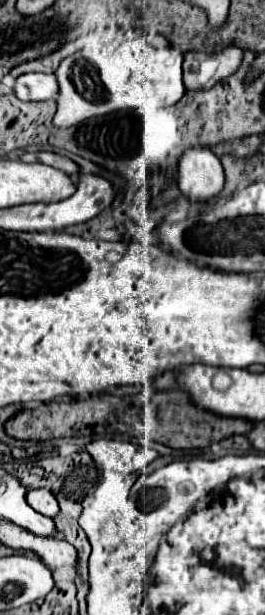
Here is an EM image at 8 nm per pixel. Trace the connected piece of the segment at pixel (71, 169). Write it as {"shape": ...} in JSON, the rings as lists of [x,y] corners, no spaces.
{"shape":[[[40,150],[40,152],[34,152],[34,154],[22,154],[20,160],[24,162],[42,162],[42,164],[48,164],[68,176],[76,176],[80,172],[80,166],[76,162],[72,162],[70,158],[62,156],[62,154],[56,154],[56,152],[46,152],[46,150]]]}

